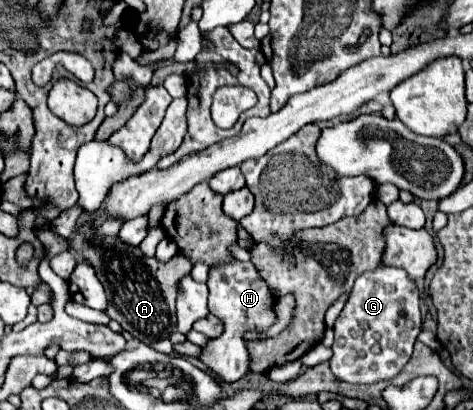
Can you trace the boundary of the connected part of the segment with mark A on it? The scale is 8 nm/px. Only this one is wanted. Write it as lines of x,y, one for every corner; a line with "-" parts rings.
88,224
80,228
70,240
70,246
92,266
96,266
98,278
104,284
108,308
106,316
120,322
124,330
128,330
134,338
144,340
144,344
152,344
168,338
176,330
176,294
180,280
190,274
192,264
186,258
176,254
170,262
160,264
156,258
144,258
144,254
134,246
124,246
118,238
98,240
94,230

